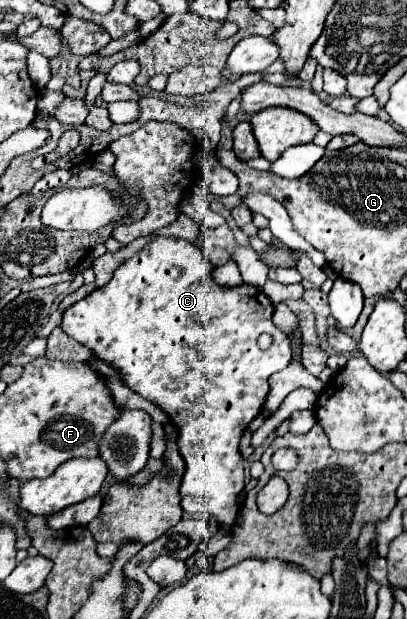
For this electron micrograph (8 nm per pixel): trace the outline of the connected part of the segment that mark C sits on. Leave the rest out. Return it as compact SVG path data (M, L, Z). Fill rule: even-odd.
M155 238L147 248L143 248L137 256L133 256L131 260L127 260L125 264L121 264L111 282L105 284L103 288L97 288L95 292L91 292L87 298L79 300L77 304L73 304L69 310L65 310L65 318L61 322L61 328L71 336L75 338L79 344L87 346L95 358L111 364L115 370L123 370L125 372L119 372L121 374L121 380L133 390L137 392L139 396L143 396L145 400L153 402L155 406L159 406L171 420L171 424L177 428L179 436L177 436L177 448L179 448L179 454L183 456L185 460L185 474L183 474L183 482L181 482L181 494L191 494L195 496L203 506L205 510L223 526L223 528L229 528L237 516L237 496L241 494L243 486L245 486L245 476L243 476L243 460L241 460L241 454L239 454L239 440L243 436L243 432L247 430L247 426L251 424L251 420L263 410L263 404L265 404L265 398L267 398L267 392L269 392L269 376L287 368L289 362L291 362L291 348L289 348L289 338L273 324L271 316L273 316L273 302L267 298L267 294L257 288L257 286L247 286L247 284L241 284L241 286L235 286L235 288L227 288L227 286L219 286L213 278L211 278L211 264L203 258L203 254L199 252L199 248L193 244L193 242L187 242L187 240L177 240L177 238ZM267 332L273 336L273 342L267 350L261 350L257 346L257 338ZM179 364L183 364L183 372L167 372L169 368L177 368Z

